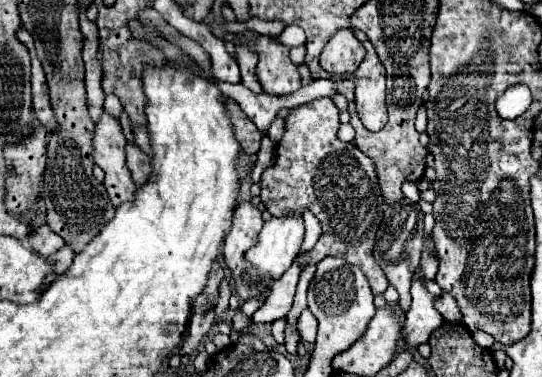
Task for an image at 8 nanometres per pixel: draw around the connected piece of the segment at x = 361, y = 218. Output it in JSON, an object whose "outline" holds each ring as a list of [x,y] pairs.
{"outline":[[[318,98],[290,110],[284,136],[276,144],[276,162],[262,172],[260,200],[272,216],[280,218],[310,210],[320,220],[320,240],[310,252],[304,252],[302,270],[308,264],[318,264],[324,256],[340,256],[356,264],[366,274],[372,292],[380,294],[386,290],[388,280],[372,256],[372,246],[382,220],[384,198],[372,160],[354,148],[354,144],[346,144],[338,138],[338,114],[340,110],[332,98]]]}

